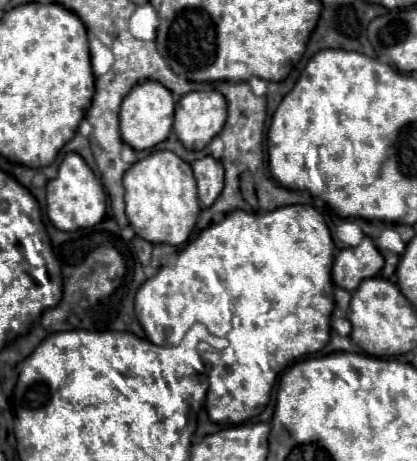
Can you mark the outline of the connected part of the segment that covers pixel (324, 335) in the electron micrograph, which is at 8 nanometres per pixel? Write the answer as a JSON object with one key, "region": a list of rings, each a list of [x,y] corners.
{"region":[[[288,205],[288,207],[280,207],[268,213],[246,213],[246,211],[232,211],[228,213],[220,223],[214,223],[210,227],[206,227],[198,239],[190,241],[178,255],[174,265],[166,265],[160,267],[160,271],[148,279],[136,293],[136,317],[140,321],[140,325],[146,331],[146,337],[156,343],[156,345],[178,345],[182,341],[182,337],[188,333],[188,329],[198,321],[204,323],[208,327],[208,331],[216,337],[226,337],[228,339],[228,347],[224,351],[216,351],[212,347],[202,347],[202,361],[206,365],[206,373],[210,379],[210,389],[208,389],[208,399],[206,399],[206,409],[208,415],[214,423],[222,423],[222,425],[236,425],[236,423],[244,423],[256,415],[260,415],[266,407],[266,403],[270,401],[270,391],[272,385],[278,377],[278,373],[288,365],[294,363],[296,359],[304,357],[304,355],[312,355],[318,353],[328,341],[330,341],[330,315],[334,309],[334,285],[332,285],[332,277],[330,277],[330,267],[334,263],[334,241],[330,235],[330,229],[326,227],[322,215],[318,213],[318,217],[312,213],[312,209],[308,209],[306,205]]]}

